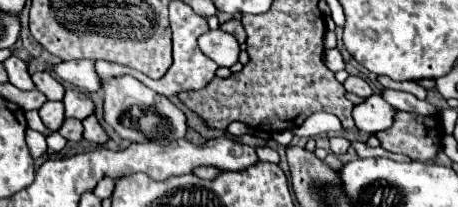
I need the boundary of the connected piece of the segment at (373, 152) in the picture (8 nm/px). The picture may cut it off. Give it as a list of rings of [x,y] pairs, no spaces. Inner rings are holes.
[[[353,143],[353,147],[355,147],[355,151],[359,153],[359,158],[389,158],[394,161],[406,161],[408,162],[408,157],[403,154],[397,153],[389,153],[389,151],[385,151],[383,147],[369,147],[367,143]]]

